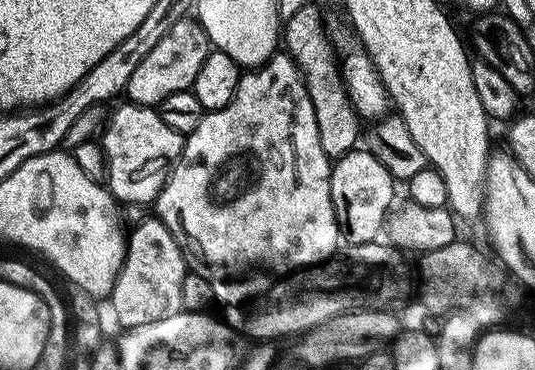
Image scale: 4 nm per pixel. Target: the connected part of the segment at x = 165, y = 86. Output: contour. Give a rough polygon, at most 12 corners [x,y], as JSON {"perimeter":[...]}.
{"perimeter":[[190,16],[140,60],[125,97],[157,108],[189,91],[211,49]]}

